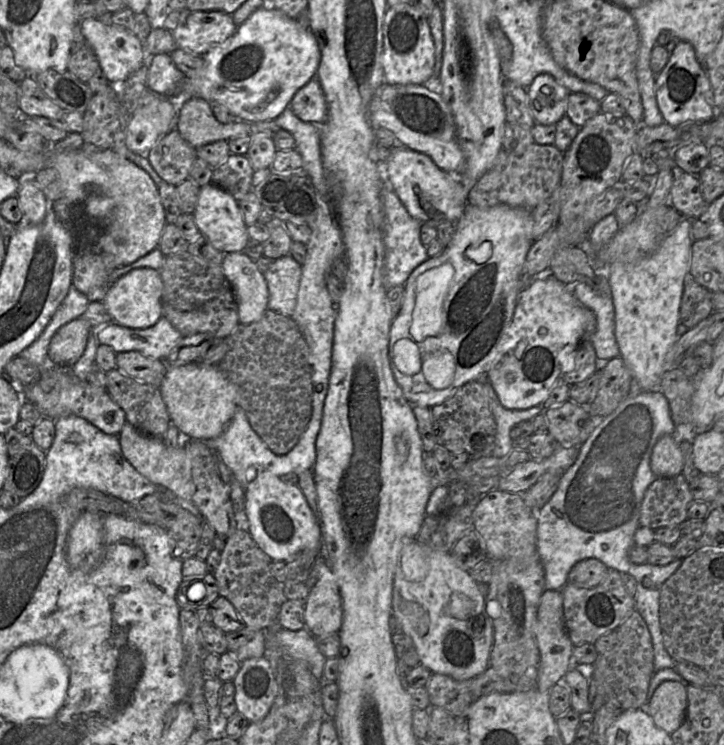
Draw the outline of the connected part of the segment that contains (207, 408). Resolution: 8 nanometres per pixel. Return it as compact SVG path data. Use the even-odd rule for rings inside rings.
M201 361L183 365L168 365L159 386L172 425L185 436L209 440L220 436L231 422L237 404L237 389L218 365Z

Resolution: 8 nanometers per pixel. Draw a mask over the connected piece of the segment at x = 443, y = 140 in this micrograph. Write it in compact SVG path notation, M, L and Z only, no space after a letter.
M434 75L424 85L392 85L384 82L370 102L368 116L373 128L390 130L401 146L426 154L445 172L461 175L465 156L457 140L451 109L438 91L438 81L439 78Z

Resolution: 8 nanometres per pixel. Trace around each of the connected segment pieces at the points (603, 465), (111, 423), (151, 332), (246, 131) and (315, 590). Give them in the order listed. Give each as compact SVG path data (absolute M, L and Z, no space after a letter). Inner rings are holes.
M645 391L639 392L637 395L631 395L627 397L611 414L606 416L591 432L589 438L580 446L579 455L575 463L562 475L558 488L548 500L548 502L540 508L536 512L537 519L537 542L536 542L536 551L541 561L541 564L544 569L544 578L545 578L545 590L562 590L562 588L568 583L568 574L572 567L579 561L587 558L596 558L603 562L609 569L614 569L619 571L620 573L629 573L632 575L637 581L637 592L635 594L635 609L639 611L643 619L645 620L648 629L651 634L653 650L654 650L654 670L650 685L648 696L649 700L652 696L655 689L661 684L663 681L668 681L675 679L680 683L684 684L686 688L690 683L686 681L686 679L681 676L676 670L676 661L672 658L672 656L667 652L663 643L663 636L660 626L660 590L664 582L675 573L676 570L681 566L683 559L675 559L669 564L666 565L652 565L649 563L643 564L634 564L628 558L628 551L634 545L634 534L638 527L640 526L639 518L640 518L640 508L641 503L643 501L645 492L650 484L656 480L657 476L653 473L650 466L650 458L652 454L653 447L656 442L664 435L673 435L675 431L675 424L673 423L669 402L662 391Z
M48 362L46 366L40 368L39 380L24 389L19 389L23 394L23 401L35 405L46 418L56 420L59 417L74 415L87 420L105 434L115 436L120 434L126 423L126 415L109 395L107 389L95 387L87 381L79 380L72 373L70 366L56 366Z
M164 316L148 328L128 328L110 322L97 329L99 345L110 346L115 353L137 351L155 360L167 358L182 337Z
M191 98L180 107L177 131L194 148L252 135L251 123L220 123L213 114L211 103L202 98Z
M329 566L309 590L304 605L305 628L314 637L338 633L343 617L342 600L336 578Z

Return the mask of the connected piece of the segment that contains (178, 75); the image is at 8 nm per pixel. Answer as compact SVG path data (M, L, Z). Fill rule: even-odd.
M170 54L152 56L147 76L147 86L151 91L164 96L175 96L184 80L184 73L176 67Z

